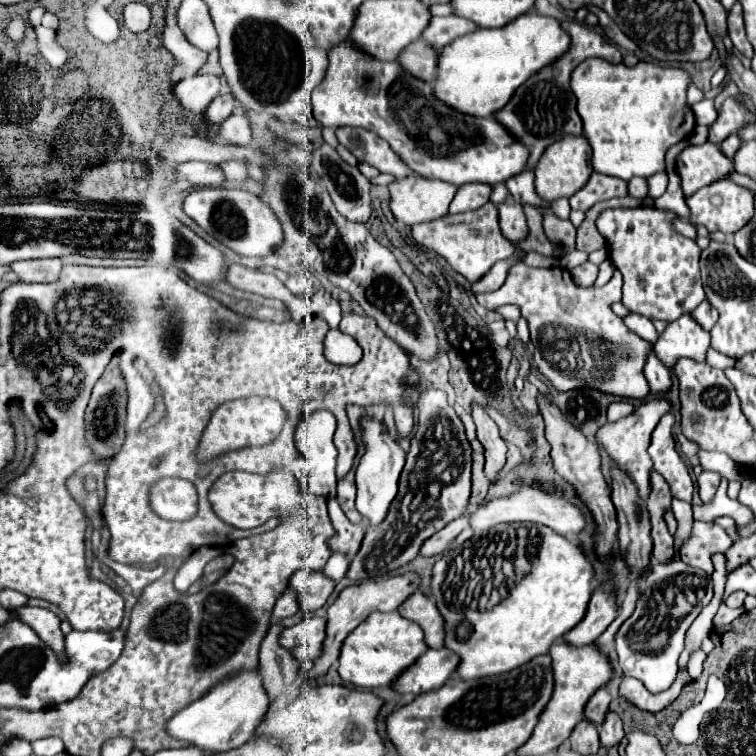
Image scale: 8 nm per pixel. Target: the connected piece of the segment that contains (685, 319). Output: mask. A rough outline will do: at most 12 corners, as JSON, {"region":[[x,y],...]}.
{"region":[[692,314],[666,326],[654,352],[672,370],[678,358],[704,360],[710,334]]}

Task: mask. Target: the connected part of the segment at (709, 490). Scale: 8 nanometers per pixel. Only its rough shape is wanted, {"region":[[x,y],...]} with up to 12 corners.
{"region":[[702,472],[698,490],[702,502],[712,500],[718,484],[718,472]]}

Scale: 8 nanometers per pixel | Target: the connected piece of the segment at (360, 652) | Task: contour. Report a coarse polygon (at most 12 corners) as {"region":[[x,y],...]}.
{"region":[[372,612],[344,640],[338,674],[390,686],[426,650],[398,612]]}

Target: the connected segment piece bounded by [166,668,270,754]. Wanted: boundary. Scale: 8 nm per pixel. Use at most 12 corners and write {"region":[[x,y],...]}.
{"region":[[241,670],[166,722],[212,754],[244,746],[269,703]]}

